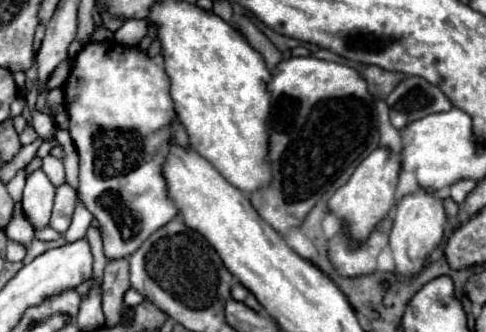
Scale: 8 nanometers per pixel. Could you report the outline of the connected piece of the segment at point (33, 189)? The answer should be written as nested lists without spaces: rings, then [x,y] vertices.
[[[35,170],[27,177],[21,203],[33,226],[41,228],[49,224],[55,192],[55,186],[43,170]]]

